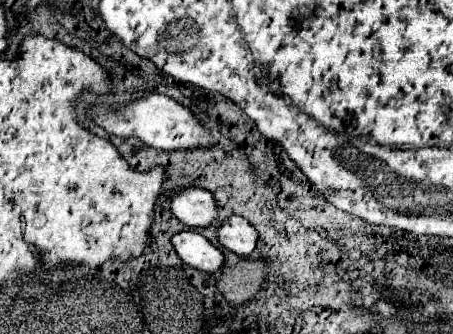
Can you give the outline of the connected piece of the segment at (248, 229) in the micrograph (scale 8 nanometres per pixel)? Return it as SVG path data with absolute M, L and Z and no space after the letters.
M230 216L218 230L218 240L224 248L236 252L238 256L250 256L258 244L256 228L242 216Z

